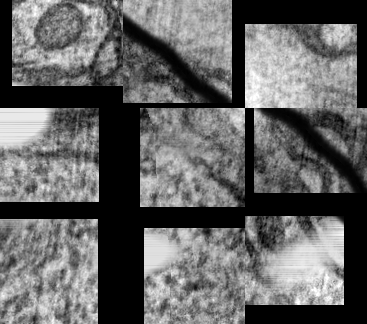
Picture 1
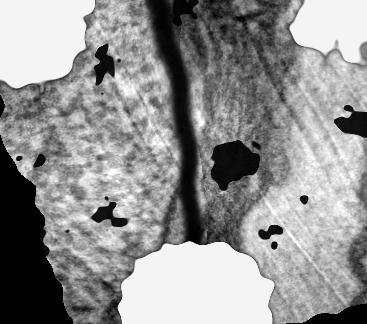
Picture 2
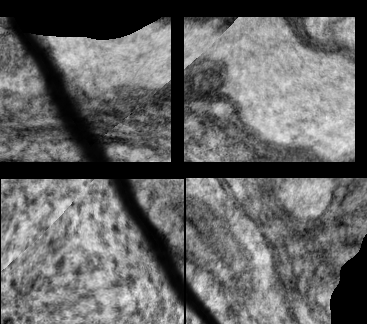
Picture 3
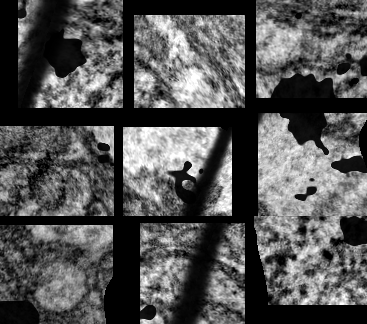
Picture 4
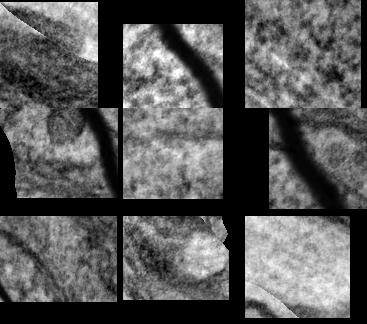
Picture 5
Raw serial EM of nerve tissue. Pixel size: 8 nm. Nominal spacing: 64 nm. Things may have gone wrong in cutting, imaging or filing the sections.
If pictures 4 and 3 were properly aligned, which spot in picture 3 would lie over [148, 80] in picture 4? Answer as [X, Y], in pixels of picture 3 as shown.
[224, 300]

